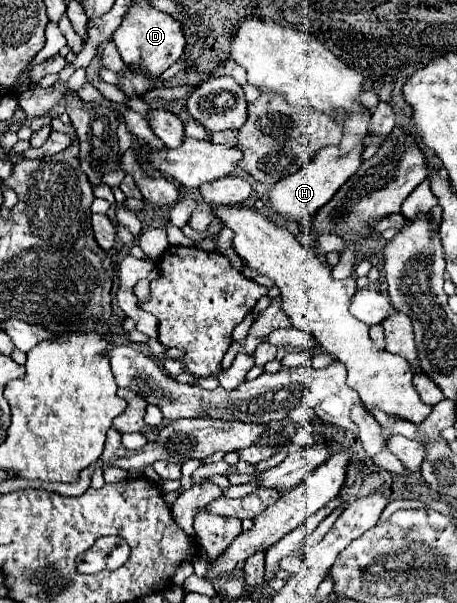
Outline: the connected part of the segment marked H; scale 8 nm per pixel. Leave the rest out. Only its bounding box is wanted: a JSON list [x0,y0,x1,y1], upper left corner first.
[269,109,371,217]

